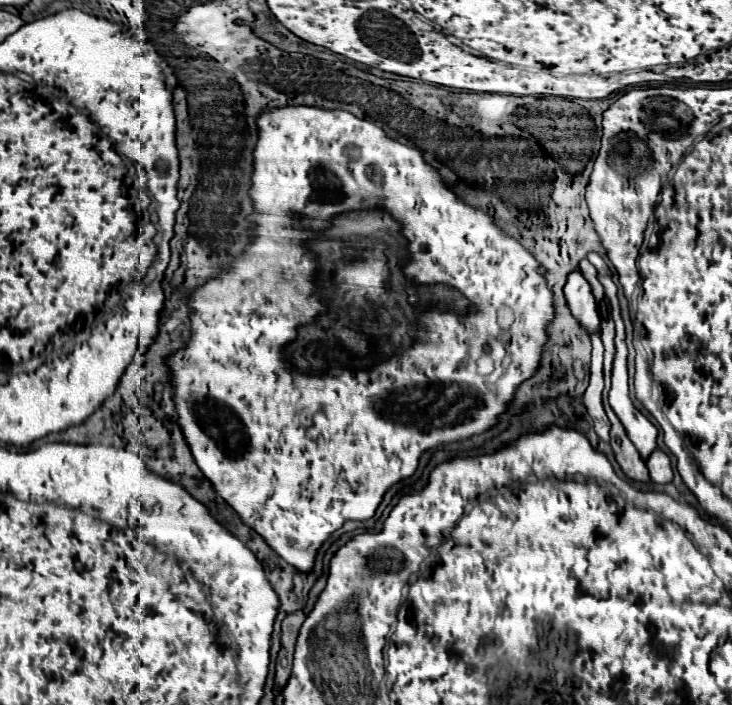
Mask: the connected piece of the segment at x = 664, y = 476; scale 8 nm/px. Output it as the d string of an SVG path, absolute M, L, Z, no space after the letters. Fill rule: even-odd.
M653 450L653 454L647 458L647 468L649 476L655 484L667 484L673 480L673 470L671 470L671 460L663 450Z

